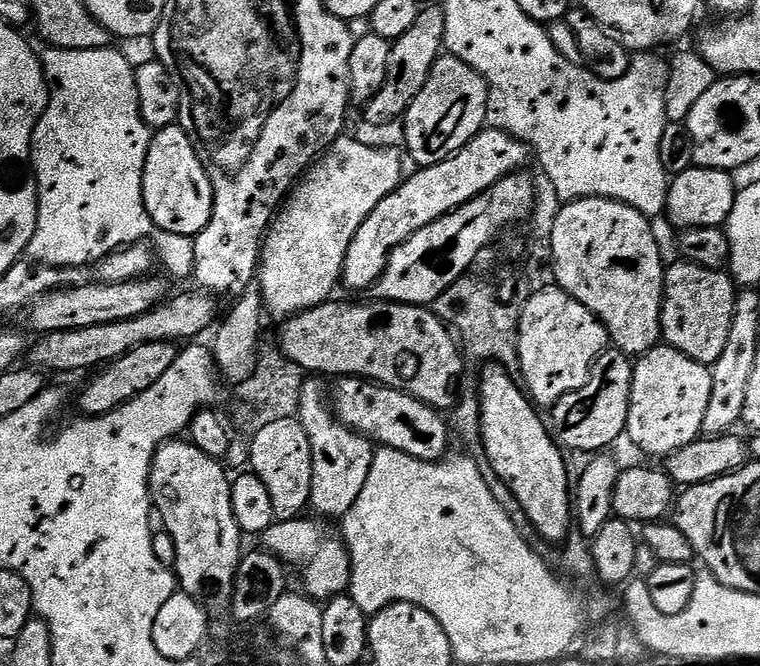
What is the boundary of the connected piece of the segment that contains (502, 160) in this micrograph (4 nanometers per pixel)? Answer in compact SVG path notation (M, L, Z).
M488 128L481 130L465 148L450 158L437 164L417 167L417 172L401 180L389 196L382 198L382 202L370 210L370 218L358 226L358 234L354 234L350 250L346 250L343 287L353 288L356 292L363 288L371 289L386 270L390 254L399 244L406 242L406 238L418 234L422 226L430 226L430 222L440 220L463 204L469 204L478 194L490 190L494 182L512 172L521 171L528 156L530 160L527 144L510 134L499 132L497 128Z

